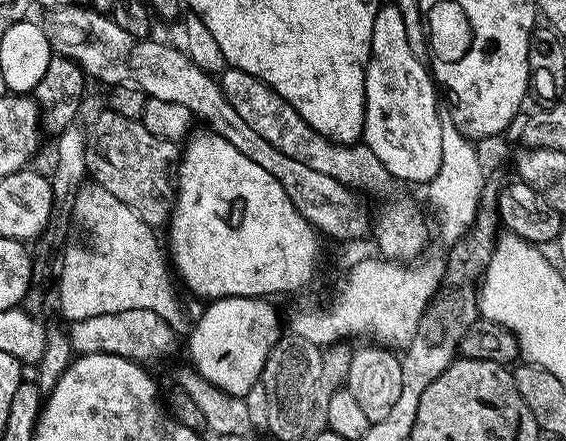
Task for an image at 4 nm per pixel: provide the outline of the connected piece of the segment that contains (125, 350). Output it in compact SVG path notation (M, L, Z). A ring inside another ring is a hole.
M124 309L122 313L101 313L101 317L89 317L85 321L77 321L71 323L69 327L72 349L80 356L89 355L116 355L117 357L125 357L132 359L135 363L144 365L152 365L158 359L163 359L175 347L175 338L177 332L174 327L170 327L164 319L157 317L157 313L153 313L149 309Z

